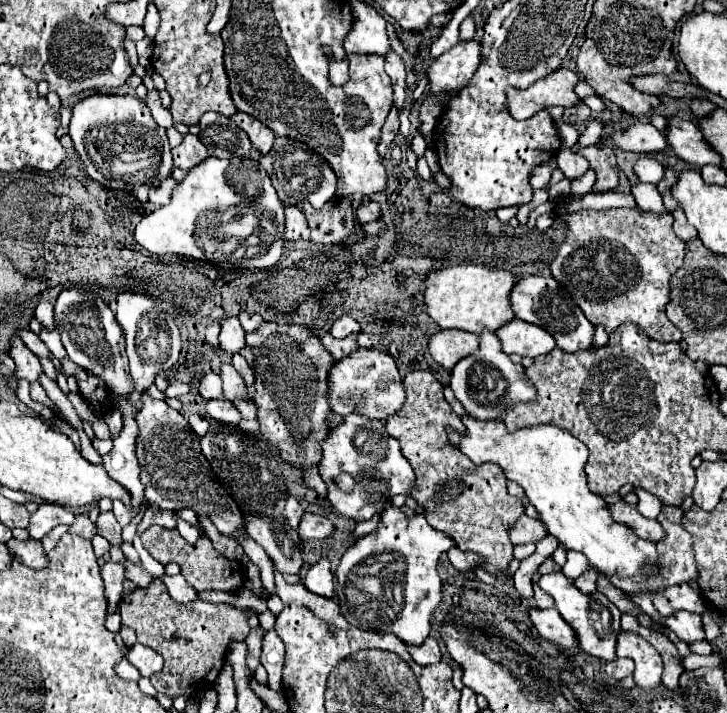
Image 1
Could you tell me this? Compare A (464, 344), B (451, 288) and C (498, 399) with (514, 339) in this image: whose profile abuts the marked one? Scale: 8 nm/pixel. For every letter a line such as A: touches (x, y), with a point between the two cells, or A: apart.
A: apart
B: touches (503, 325)
C: touches (500, 345)

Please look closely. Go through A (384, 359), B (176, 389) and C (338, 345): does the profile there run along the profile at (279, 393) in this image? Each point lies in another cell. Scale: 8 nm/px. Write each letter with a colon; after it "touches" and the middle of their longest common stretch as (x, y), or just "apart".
A: touches (328, 386)
B: apart
C: touches (325, 347)

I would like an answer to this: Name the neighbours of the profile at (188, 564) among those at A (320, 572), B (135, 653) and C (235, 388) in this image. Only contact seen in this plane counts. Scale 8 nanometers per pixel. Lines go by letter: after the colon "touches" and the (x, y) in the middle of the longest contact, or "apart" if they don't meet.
A: apart
B: apart
C: apart

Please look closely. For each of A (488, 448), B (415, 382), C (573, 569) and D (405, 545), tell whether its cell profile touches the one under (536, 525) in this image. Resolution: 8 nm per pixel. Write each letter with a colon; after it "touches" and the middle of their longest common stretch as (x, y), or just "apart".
A: touches (544, 526)
B: touches (511, 528)
C: apart
D: apart

